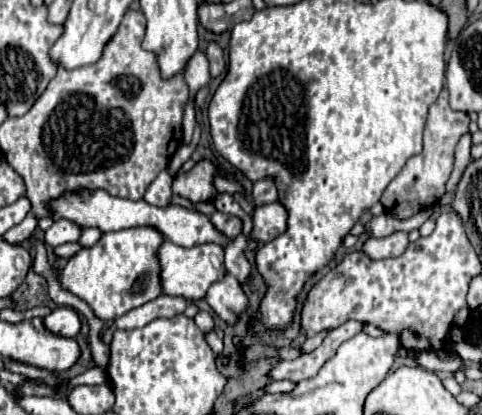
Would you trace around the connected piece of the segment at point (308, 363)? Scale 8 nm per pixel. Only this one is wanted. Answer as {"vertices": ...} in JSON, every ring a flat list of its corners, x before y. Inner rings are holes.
{"vertices":[[347,321,345,325,333,329,325,341,309,355,301,355,297,359,291,361,279,361,271,371,269,371,269,379,271,381,281,381,281,379,291,379,291,381,303,381,309,377,315,377,319,373,319,369,337,353,339,345,347,339,351,339,353,335,357,335,361,331,361,323,357,321]]}

